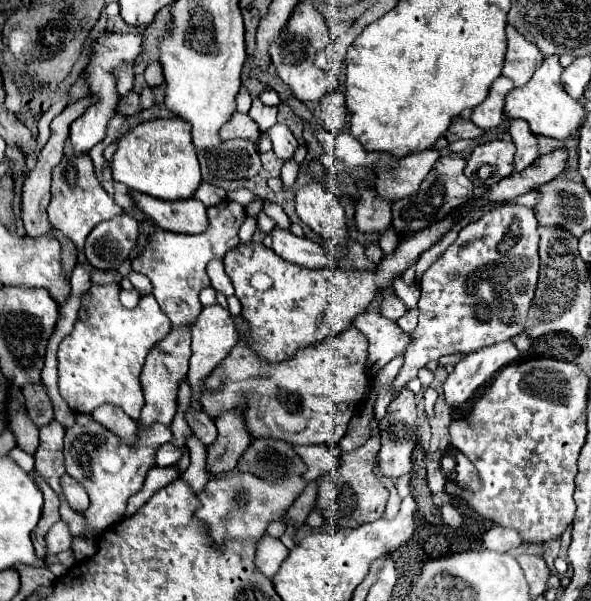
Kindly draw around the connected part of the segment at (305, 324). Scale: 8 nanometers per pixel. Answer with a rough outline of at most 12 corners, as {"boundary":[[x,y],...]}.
{"boundary":[[565,150],[401,240],[373,270],[307,270],[259,242],[223,264],[263,362],[347,330],[463,218],[551,182]]}

